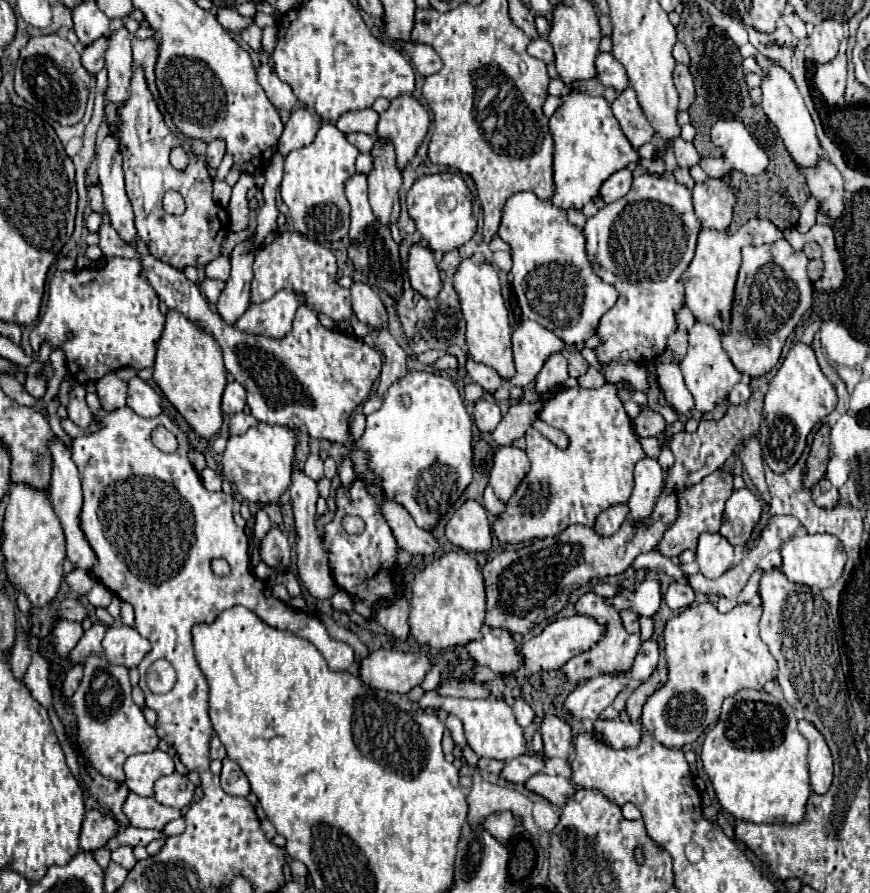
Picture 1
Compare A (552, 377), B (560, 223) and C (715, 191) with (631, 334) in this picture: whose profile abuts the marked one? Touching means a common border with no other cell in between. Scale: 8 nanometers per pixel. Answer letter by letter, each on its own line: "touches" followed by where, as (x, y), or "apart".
A: apart
B: touches (600, 279)
C: touches (694, 210)

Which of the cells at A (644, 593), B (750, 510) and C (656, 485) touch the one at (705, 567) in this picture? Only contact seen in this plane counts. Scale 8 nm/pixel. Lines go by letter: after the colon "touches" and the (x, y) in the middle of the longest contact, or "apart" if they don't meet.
A: apart
B: touches (726, 539)
C: apart

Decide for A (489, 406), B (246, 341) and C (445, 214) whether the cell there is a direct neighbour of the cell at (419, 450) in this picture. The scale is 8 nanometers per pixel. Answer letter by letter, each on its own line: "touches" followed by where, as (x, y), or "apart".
A: touches (471, 416)
B: touches (367, 465)
C: apart

